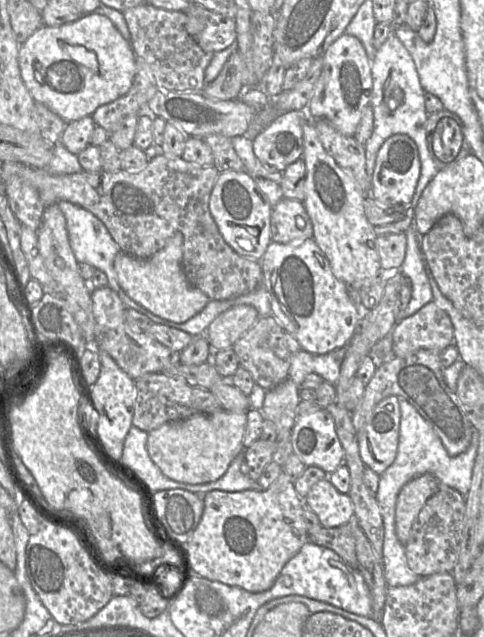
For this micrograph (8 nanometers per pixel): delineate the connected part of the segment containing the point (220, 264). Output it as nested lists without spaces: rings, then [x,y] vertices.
[[[157,155],[137,171],[46,173],[39,197],[45,207],[68,201],[90,211],[103,222],[122,252],[141,259],[152,257],[175,232],[181,232],[182,267],[189,283],[210,300],[227,300],[263,285],[263,271],[261,260],[239,255],[224,241],[210,214],[210,194],[218,175],[214,166],[199,166],[182,157]]]

